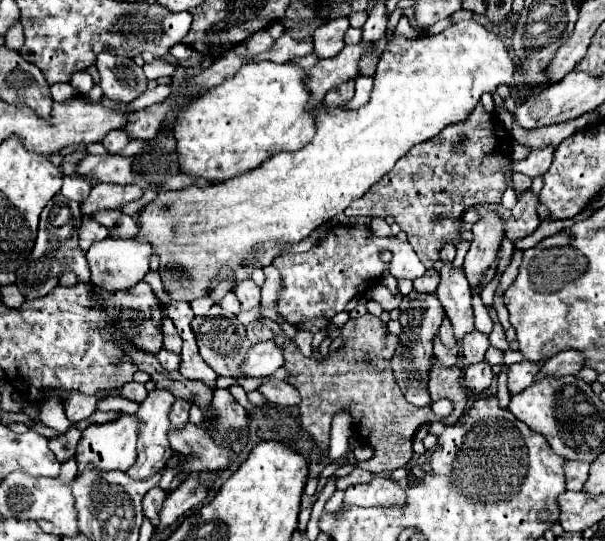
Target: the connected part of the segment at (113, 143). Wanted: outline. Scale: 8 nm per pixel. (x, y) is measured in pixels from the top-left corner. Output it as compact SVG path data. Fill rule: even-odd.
M111 130L101 142L103 142L103 146L107 148L107 152L117 154L119 150L123 150L123 146L129 144L129 140L131 140L131 138L129 138L125 132L121 132L121 130Z

